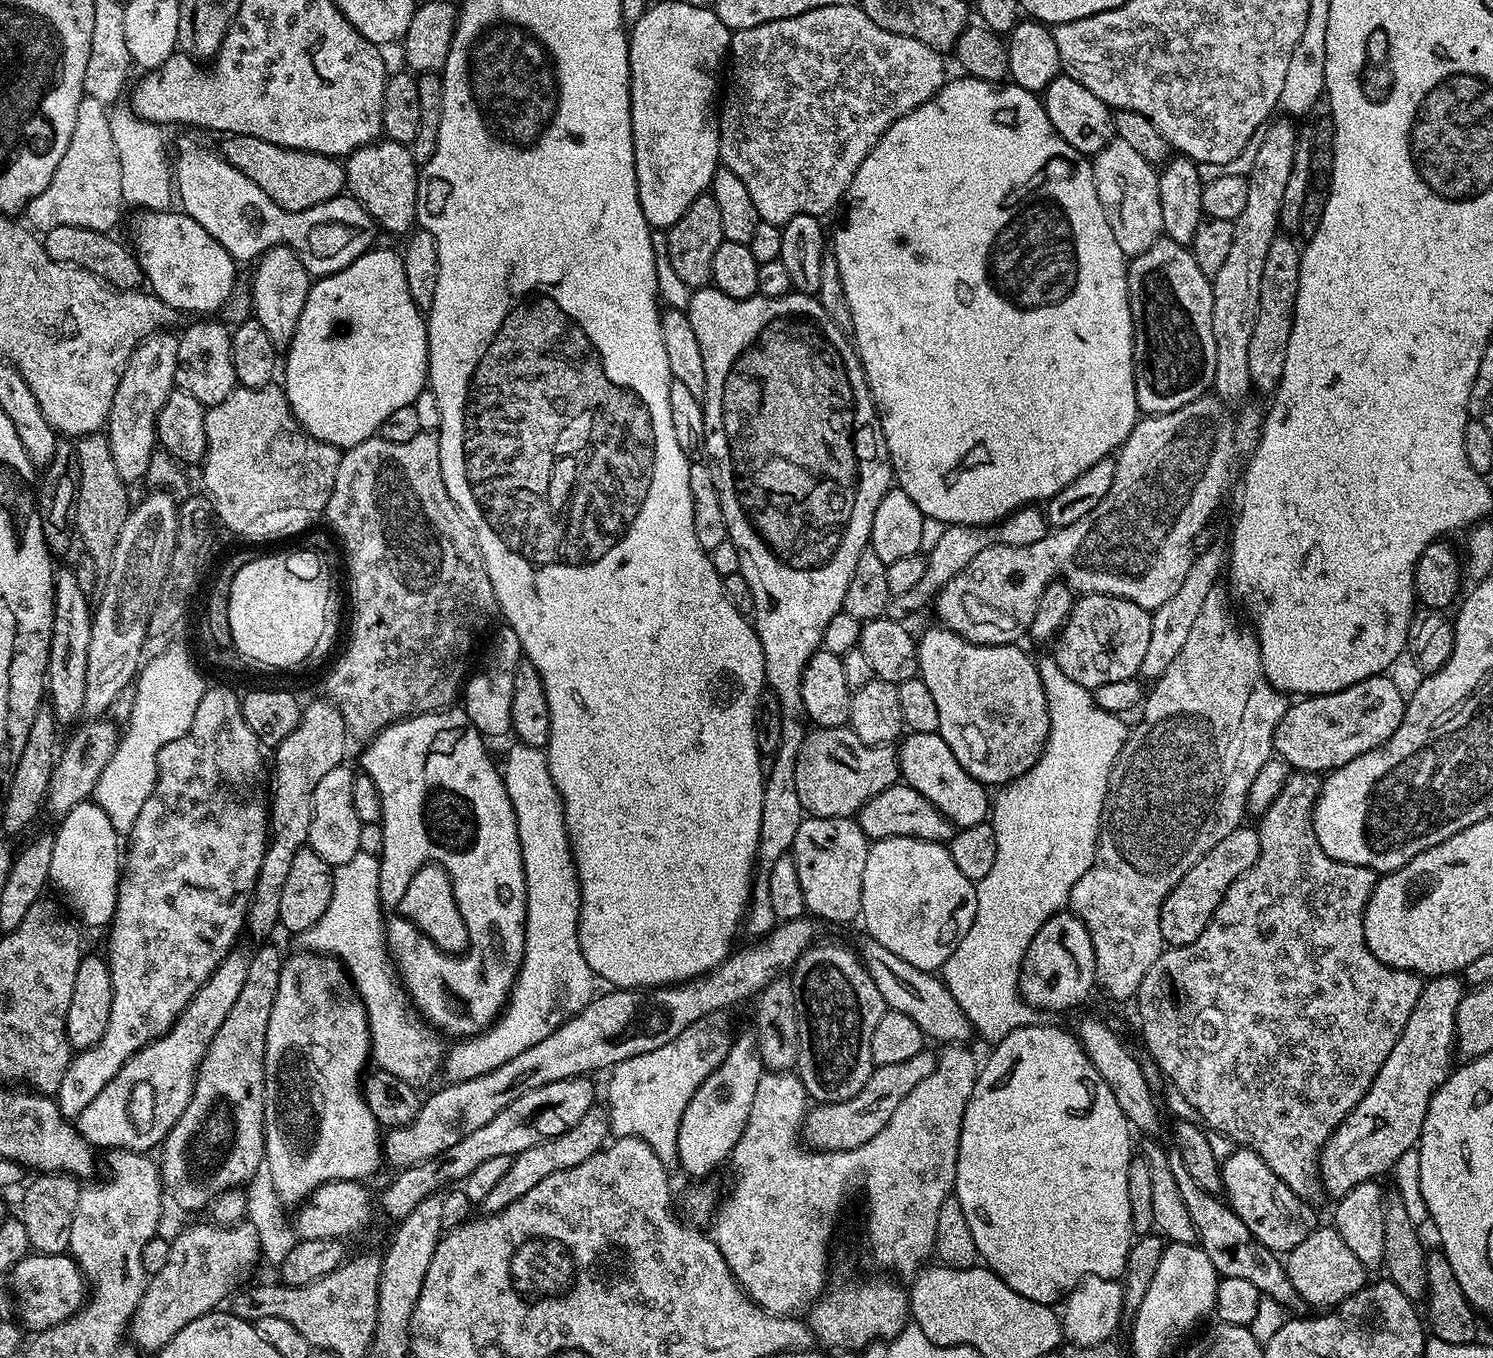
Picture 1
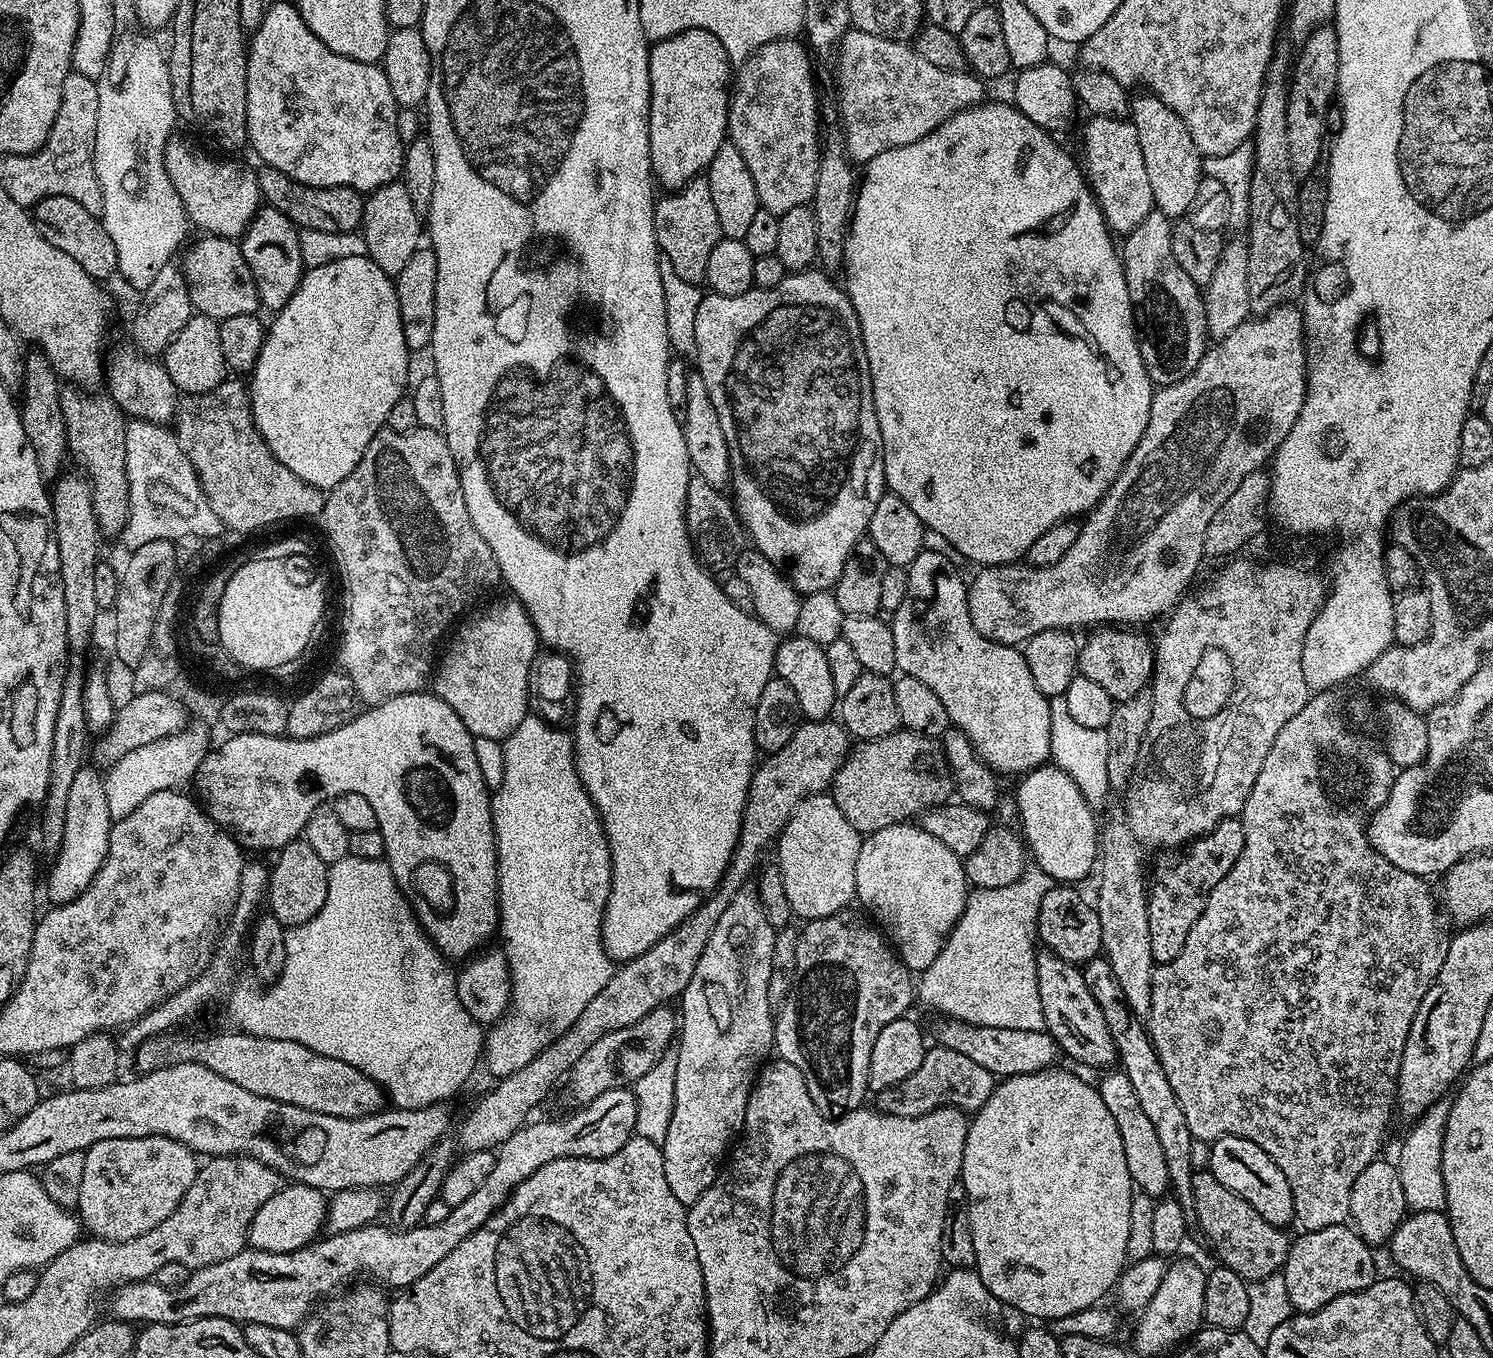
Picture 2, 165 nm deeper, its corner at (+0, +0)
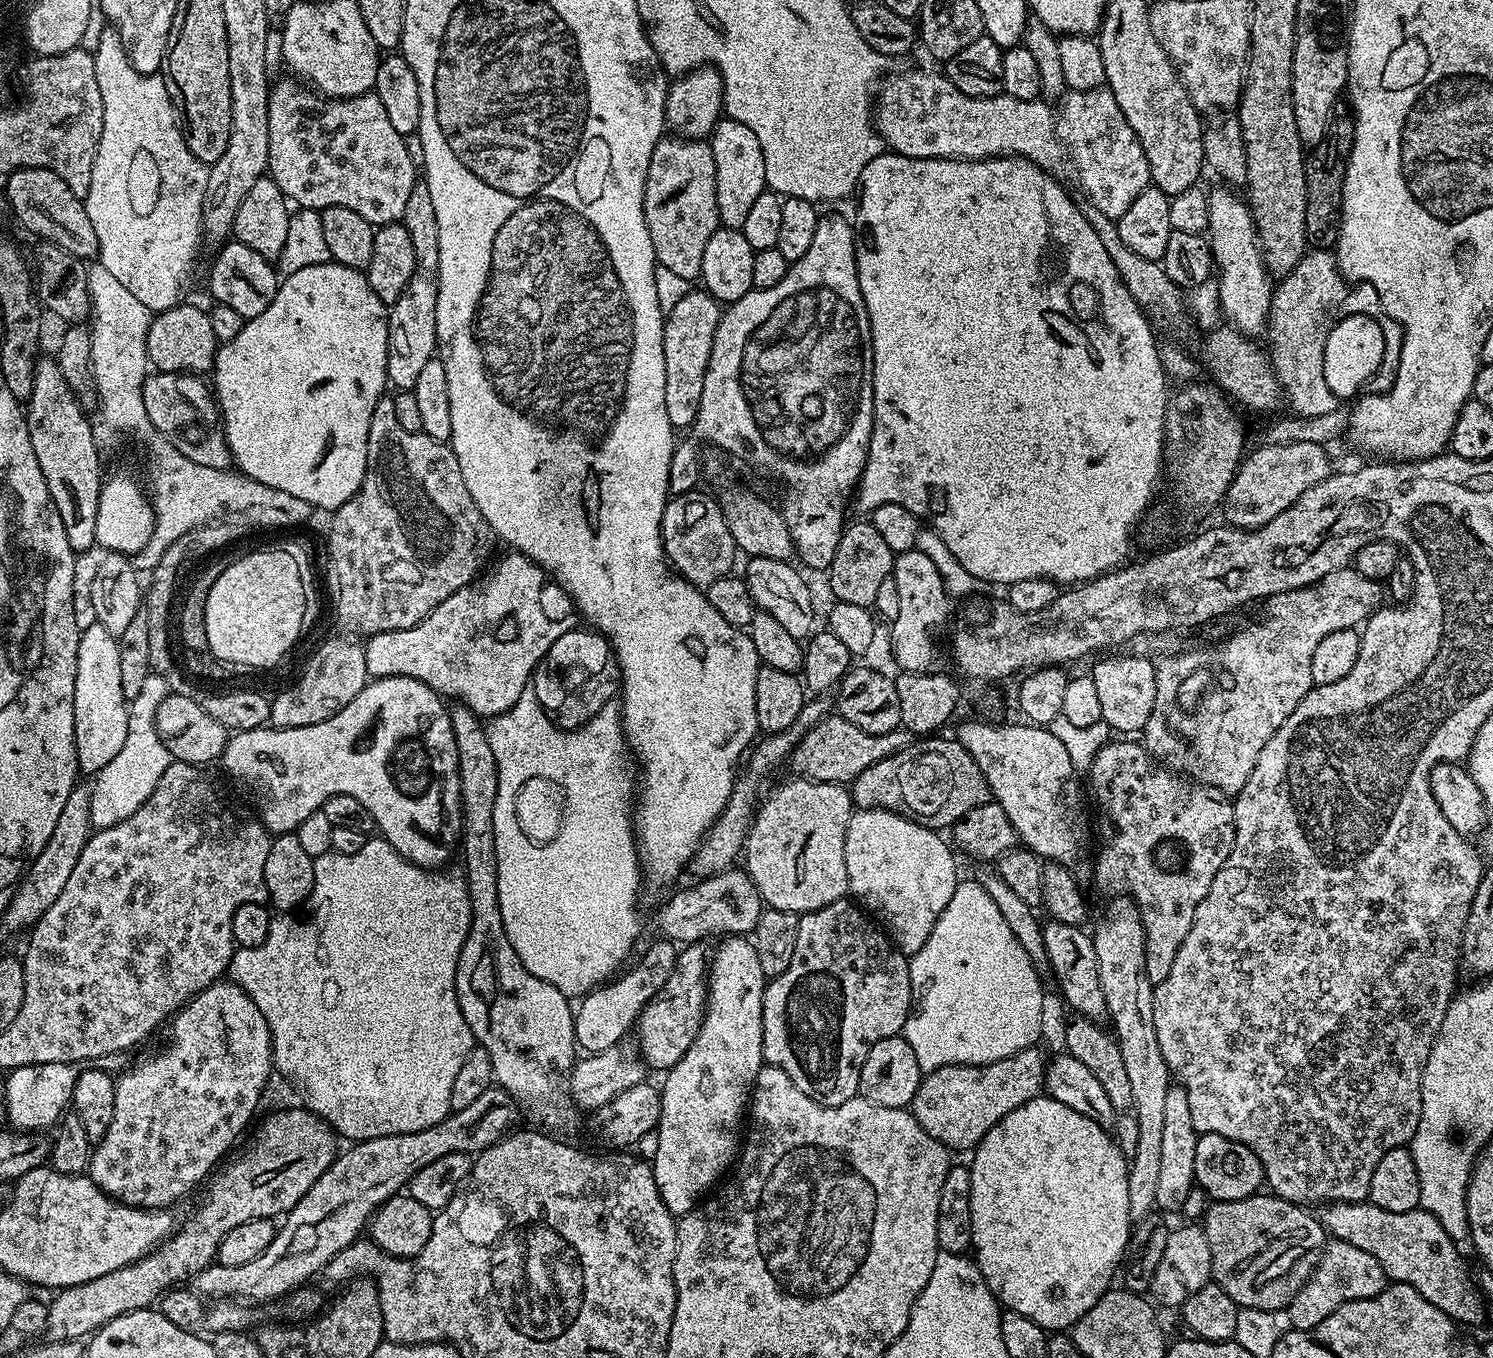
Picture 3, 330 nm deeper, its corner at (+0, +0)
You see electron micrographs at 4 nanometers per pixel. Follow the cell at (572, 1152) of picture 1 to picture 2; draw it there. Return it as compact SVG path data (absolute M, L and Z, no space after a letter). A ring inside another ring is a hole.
M632 1088L606 1090L606 1094L598 1094L594 1102L577 1107L575 1111L573 1116L568 1116L565 1120L540 1120L537 1124L525 1122L518 1130L514 1130L514 1134L510 1134L510 1138L506 1138L504 1143L499 1145L494 1170L490 1170L486 1182L482 1182L482 1187L471 1198L466 1198L466 1202L454 1206L443 1222L423 1223L417 1228L403 1230L383 1228L380 1222L373 1222L358 1230L333 1232L323 1238L313 1240L304 1248L298 1248L286 1254L274 1254L246 1246L238 1254L234 1254L234 1258L226 1258L226 1262L214 1262L214 1266L202 1266L193 1270L190 1278L186 1278L185 1285L178 1288L158 1286L154 1278L139 1280L133 1284L121 1284L110 1296L111 1319L122 1320L133 1326L147 1326L149 1324L185 1324L202 1318L226 1318L235 1320L241 1326L262 1322L262 1326L278 1326L296 1330L321 1301L339 1293L357 1278L367 1278L385 1289L409 1288L414 1282L418 1282L418 1278L430 1274L430 1270L434 1270L434 1266L438 1266L438 1262L442 1262L442 1258L446 1258L446 1254L450 1254L454 1246L466 1242L466 1238L470 1238L474 1230L482 1227L512 1197L512 1191L526 1178L530 1178L530 1174L534 1174L534 1170L542 1170L546 1162L554 1162L558 1158L601 1160L610 1154L618 1154L618 1150L622 1150L622 1146L626 1146L626 1142L637 1135L638 1102L635 1100Z

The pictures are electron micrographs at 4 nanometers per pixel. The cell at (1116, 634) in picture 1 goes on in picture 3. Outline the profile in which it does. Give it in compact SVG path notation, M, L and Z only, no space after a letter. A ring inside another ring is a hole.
M1108 654L1103 658L1097 659L1100 661L1098 661L1097 664L1094 665L1092 669L1090 669L1090 675L1092 677L1092 681L1094 682L1096 693L1098 693L1100 705L1102 706L1102 720L1105 720L1108 723L1109 729L1111 729L1113 733L1132 734L1128 732L1136 732L1136 734L1140 734L1143 733L1146 722L1150 722L1150 714L1154 714L1154 698L1156 697L1156 664L1145 656L1137 656L1135 654L1129 654L1129 656L1116 655L1120 654Z

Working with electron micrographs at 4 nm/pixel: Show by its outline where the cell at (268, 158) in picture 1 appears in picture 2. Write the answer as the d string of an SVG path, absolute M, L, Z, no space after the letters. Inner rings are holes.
M261 167L257 175L257 184L263 203L269 208L282 210L286 218L290 218L297 229L330 230L330 234L339 232L355 232L364 223L365 197L346 186L333 188L315 188L291 180L282 170Z

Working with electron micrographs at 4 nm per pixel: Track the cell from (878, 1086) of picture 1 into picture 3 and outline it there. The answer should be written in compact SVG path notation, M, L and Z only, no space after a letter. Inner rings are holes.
M1033 1046L993 1064L951 1064L927 1073L921 1079L912 1099L910 1105L912 1117L916 1119L918 1126L922 1126L922 1130L926 1130L926 1134L930 1134L930 1138L934 1138L953 1153L964 1151L967 1153L975 1149L976 1145L982 1142L984 1135L998 1122L1002 1122L1006 1114L1010 1114L1010 1110L1018 1110L1018 1106L1041 1095L1046 1056L1043 1056L1040 1050L1039 1047Z

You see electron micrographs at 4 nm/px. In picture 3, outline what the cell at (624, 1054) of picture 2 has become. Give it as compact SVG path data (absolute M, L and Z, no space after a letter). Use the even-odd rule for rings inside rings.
M703 943L683 945L676 953L676 965L667 978L665 985L648 1005L641 1010L638 1019L638 1047L644 1063L649 1069L673 1068L690 1050L690 1042L698 1036L704 1021L704 1007L708 1004L708 980L710 952Z

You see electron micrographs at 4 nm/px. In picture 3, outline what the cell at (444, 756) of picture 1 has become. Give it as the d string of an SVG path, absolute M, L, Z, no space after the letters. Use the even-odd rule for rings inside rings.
M414 678L373 679L364 685L354 702L314 726L265 726L231 733L218 764L234 783L241 784L252 795L255 811L269 833L295 832L310 814L323 809L328 796L350 794L350 798L358 798L358 802L370 810L379 835L388 840L402 858L419 868L443 869L452 851L457 851L462 810L458 746L454 746L450 708L435 690Z

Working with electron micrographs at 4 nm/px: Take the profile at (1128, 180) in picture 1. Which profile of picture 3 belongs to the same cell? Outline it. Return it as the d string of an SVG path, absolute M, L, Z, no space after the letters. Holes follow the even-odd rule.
M939 71L936 72L900 72L897 76L890 77L891 75L889 75L879 85L878 95L874 100L874 127L880 133L885 145L891 151L897 152L899 156L909 156L910 158L946 158L947 160L988 160L992 156L1026 156L1045 170L1055 169L1055 164L1062 163L1065 156L1068 159L1069 166L1072 167L1073 174L1076 175L1077 182L1080 183L1081 190L1088 195L1086 196L1087 203L1098 207L1099 210L1102 210L1103 214L1106 214L1108 218L1115 221L1120 220L1122 214L1126 214L1126 209L1130 207L1130 202L1134 202L1134 198L1138 198L1138 194L1142 194L1142 190L1149 187L1152 175L1150 174L1150 166L1146 162L1146 154L1142 150L1142 142L1136 137L1134 130L1130 130L1130 122L1126 122L1126 114L1122 114L1118 102L1114 102L1114 94L1108 87L1082 90L1081 92L1069 91L1053 107L1049 101L1043 98L1019 100L1013 96L1005 96L1003 94L991 96L990 98L967 96L966 94L962 94L962 90L958 90L958 86L954 86L954 82L950 82L947 76L941 74Z

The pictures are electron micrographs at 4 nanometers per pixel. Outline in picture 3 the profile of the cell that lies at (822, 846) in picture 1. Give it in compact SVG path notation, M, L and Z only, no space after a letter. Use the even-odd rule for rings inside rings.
M803 778L791 779L778 785L768 797L764 796L762 803L755 809L747 836L746 871L758 886L758 894L767 907L803 914L845 899L848 892L846 826L852 817L854 805L851 791L845 785L823 784Z

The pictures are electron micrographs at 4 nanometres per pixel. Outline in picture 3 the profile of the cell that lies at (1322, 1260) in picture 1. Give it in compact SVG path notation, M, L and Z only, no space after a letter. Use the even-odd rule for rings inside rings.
M1329 1239L1320 1253L1316 1268L1288 1303L1287 1311L1292 1328L1298 1332L1310 1330L1318 1326L1318 1322L1330 1318L1330 1314L1334 1314L1338 1306L1362 1298L1374 1298L1389 1283L1382 1266L1378 1266L1378 1261L1366 1254L1366 1250L1358 1250L1358 1246L1350 1246L1350 1242Z

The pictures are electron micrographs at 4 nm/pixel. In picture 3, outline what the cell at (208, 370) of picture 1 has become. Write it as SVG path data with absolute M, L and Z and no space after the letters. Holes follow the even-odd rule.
M181 302L170 310L157 312L153 315L152 325L148 328L148 362L158 372L211 373L216 366L217 347L218 342L214 338L214 329L210 327L208 312L196 304Z

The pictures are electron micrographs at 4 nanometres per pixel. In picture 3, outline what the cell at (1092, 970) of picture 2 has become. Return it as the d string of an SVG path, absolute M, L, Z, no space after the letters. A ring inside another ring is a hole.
M1049 919L1044 924L1046 958L1051 975L1056 975L1056 984L1064 1000L1073 1008L1077 1017L1085 1020L1103 1021L1108 1014L1106 994L1102 994L1102 978L1098 978L1098 954L1094 950L1091 935L1083 927Z

